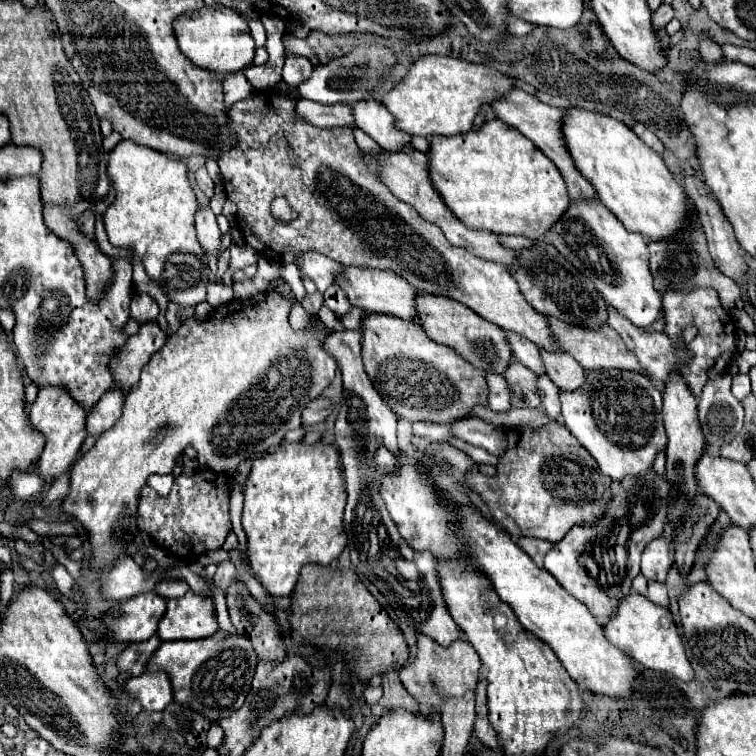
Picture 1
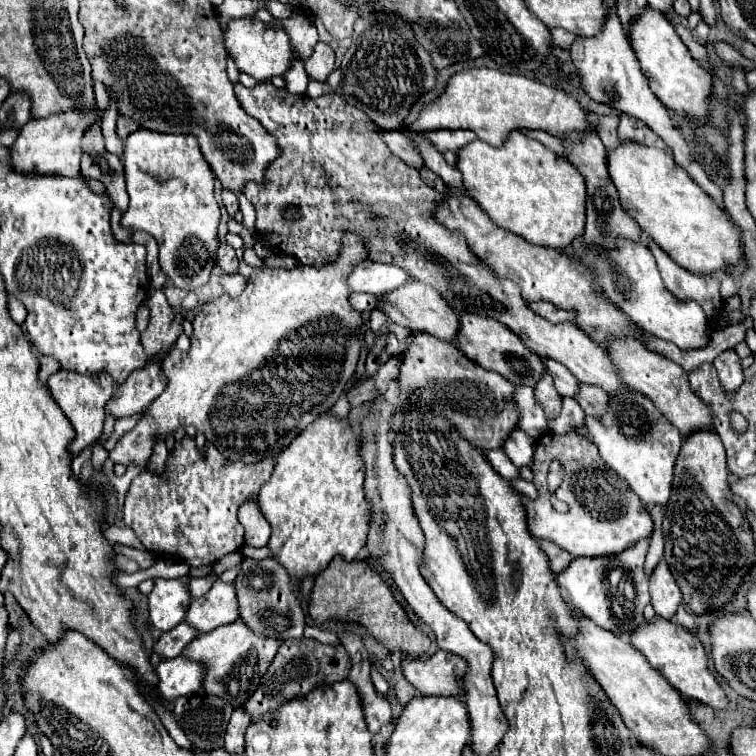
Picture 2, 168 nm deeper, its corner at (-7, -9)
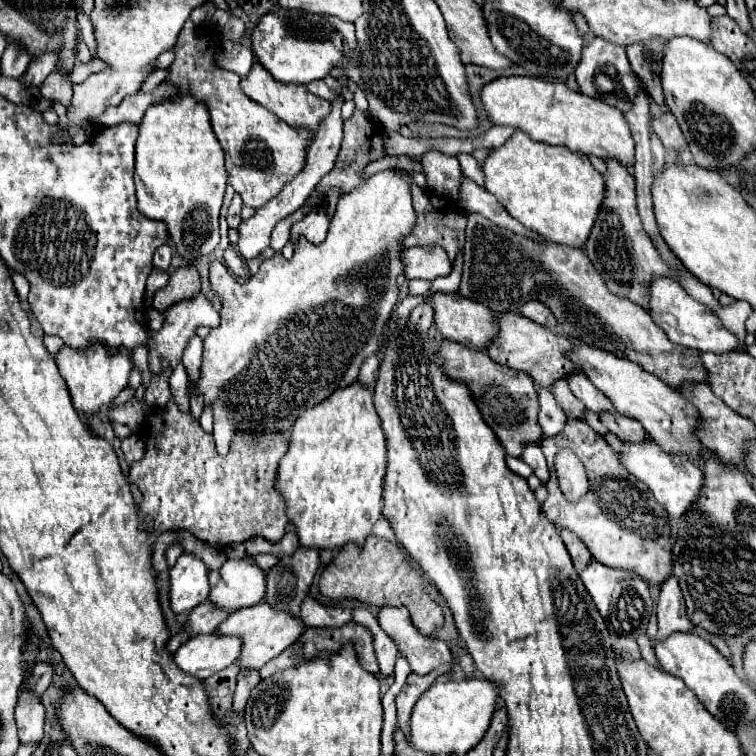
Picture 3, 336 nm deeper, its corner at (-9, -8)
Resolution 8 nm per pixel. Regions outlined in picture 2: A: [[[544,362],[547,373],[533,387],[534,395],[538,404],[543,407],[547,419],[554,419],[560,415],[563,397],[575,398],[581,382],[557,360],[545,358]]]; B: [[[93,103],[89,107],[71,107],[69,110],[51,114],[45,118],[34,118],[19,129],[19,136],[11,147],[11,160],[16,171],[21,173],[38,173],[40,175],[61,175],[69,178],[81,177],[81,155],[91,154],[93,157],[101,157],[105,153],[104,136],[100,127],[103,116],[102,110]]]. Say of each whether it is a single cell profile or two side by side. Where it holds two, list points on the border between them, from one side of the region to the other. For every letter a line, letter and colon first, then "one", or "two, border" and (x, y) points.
A: two, border (547, 373), (551, 377), (555, 389), (562, 397)
B: two, border (99, 121), (96, 121), (81, 137), (80, 146), (83, 152)

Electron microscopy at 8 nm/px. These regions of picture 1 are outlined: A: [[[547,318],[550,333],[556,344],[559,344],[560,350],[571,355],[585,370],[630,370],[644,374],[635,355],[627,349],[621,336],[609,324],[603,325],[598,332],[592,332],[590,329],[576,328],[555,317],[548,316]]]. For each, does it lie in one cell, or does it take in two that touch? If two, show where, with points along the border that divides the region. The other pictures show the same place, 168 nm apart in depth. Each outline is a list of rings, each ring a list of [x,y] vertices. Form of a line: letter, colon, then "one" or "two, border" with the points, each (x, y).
A: one

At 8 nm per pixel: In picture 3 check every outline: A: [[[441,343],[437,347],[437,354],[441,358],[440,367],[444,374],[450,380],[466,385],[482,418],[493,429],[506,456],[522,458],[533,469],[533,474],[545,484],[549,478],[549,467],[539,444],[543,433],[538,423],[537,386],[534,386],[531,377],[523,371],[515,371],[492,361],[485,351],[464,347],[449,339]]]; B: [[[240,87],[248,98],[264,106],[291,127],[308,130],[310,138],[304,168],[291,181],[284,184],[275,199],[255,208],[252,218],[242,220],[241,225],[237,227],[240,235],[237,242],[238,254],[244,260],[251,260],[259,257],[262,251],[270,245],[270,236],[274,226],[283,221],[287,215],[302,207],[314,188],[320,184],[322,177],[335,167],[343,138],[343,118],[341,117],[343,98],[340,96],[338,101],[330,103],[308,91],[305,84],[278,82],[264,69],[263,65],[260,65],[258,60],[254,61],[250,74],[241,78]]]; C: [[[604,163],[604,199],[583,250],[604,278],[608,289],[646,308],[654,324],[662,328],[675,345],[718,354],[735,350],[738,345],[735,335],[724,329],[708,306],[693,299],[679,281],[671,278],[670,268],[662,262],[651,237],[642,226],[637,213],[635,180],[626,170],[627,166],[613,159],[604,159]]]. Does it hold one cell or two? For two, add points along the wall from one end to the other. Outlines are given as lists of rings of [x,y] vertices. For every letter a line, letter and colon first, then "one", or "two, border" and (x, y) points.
A: two, border (538, 442), (525, 442), (520, 448), (521, 457)
B: two, border (331, 103), (331, 110), (320, 122), (315, 137), (310, 140)
C: two, border (670, 278), (654, 275), (649, 280), (646, 307)

